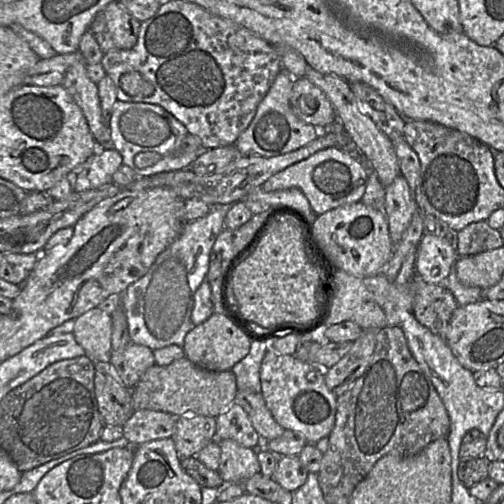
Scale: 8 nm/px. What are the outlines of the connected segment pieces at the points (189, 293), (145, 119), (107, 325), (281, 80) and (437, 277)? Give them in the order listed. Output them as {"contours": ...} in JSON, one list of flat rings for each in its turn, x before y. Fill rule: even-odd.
{"contours":[[[232,205,211,206,211,210,206,216,185,223,179,237,157,256,148,272,129,285,121,294,121,306,127,317,132,343,147,346,153,351,172,344,183,348,185,336,194,328,191,322,191,314,195,292,206,279,213,245,219,234,224,230,224,219]],[[117,100,109,119,111,146,122,156,123,164,134,170,137,177,149,177,162,172,189,168,198,158,198,149,183,152,183,139,188,135,186,127,161,106,144,102,126,102],[143,152,156,152,162,158,150,167,138,168,136,155]],[[95,307,75,319,73,334,94,362,109,362,112,352,112,315]],[[282,68,259,103,253,120,235,143,240,155,263,157,284,155,306,146,321,134,317,128,301,121,293,113,290,105,293,81,291,74]],[[424,235,416,253,415,274,428,284,445,285,457,258,457,252,449,242]]]}

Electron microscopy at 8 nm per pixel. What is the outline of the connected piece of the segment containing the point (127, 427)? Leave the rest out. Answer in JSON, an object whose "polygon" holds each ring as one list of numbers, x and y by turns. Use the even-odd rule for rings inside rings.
{"polygon":[[138,410,123,425,123,437,133,446,150,441,172,438,176,417,163,411]]}

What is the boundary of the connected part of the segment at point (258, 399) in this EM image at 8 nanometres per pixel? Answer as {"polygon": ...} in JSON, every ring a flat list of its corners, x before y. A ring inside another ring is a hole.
{"polygon":[[238,391,235,402,247,413,263,441,276,439,284,433,285,429,276,422,261,393]]}

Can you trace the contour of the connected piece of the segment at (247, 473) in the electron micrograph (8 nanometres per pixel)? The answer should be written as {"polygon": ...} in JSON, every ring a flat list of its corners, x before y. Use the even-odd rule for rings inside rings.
{"polygon":[[222,440,220,462,217,471,224,483,243,483,260,473,257,454,253,448,246,448,233,440]]}

